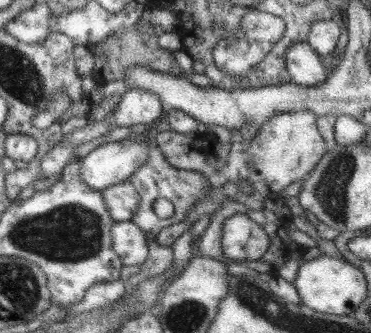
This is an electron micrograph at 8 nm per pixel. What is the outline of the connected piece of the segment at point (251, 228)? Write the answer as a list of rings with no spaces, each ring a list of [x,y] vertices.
[[[240,213],[225,220],[221,245],[232,262],[260,261],[270,246],[270,237],[262,225]]]

